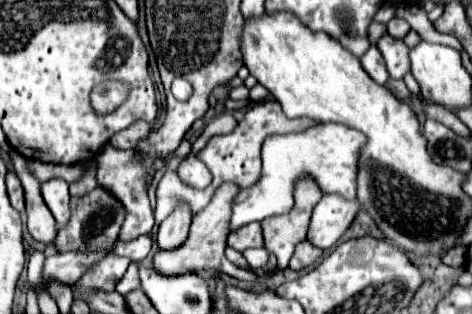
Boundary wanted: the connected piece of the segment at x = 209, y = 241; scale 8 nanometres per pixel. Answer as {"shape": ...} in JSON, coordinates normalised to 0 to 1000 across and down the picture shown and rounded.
{"shape":[[[475,580],[458,599],[453,631],[445,637],[445,650],[436,662],[428,662],[411,694],[407,694],[407,720],[398,739],[398,758],[386,783],[369,790],[369,796],[335,796],[322,822],[322,854],[343,873],[343,879],[373,879],[373,873],[398,873],[398,866],[428,866],[428,860],[458,860],[462,873],[483,873],[492,885],[504,892],[521,892],[521,898],[538,898],[542,873],[517,854],[496,847],[475,796],[479,796],[479,758],[487,745],[487,656],[496,624],[508,611],[508,599],[496,580]]]}

